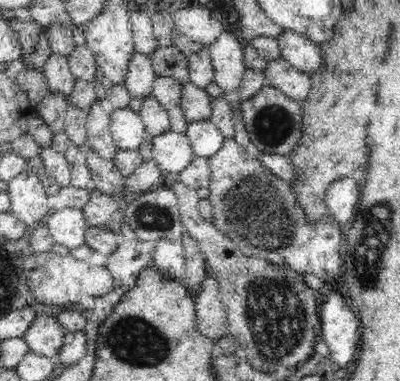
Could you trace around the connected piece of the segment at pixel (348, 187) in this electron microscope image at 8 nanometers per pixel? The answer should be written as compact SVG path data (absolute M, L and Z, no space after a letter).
M344 176L335 181L325 197L329 215L340 225L347 224L357 215L357 203L361 197L362 181L357 178Z

